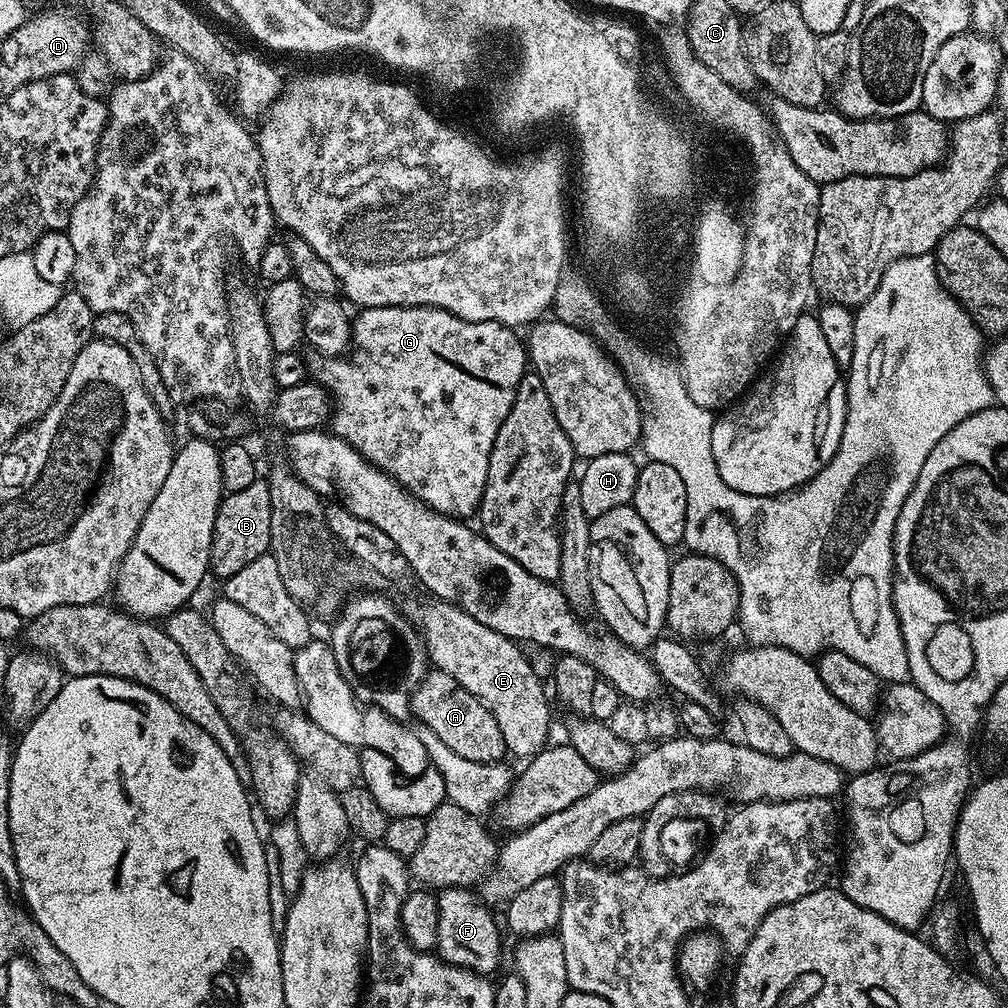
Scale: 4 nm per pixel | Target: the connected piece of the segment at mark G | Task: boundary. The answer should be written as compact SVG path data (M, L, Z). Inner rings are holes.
M419 304L410 306L378 306L377 308L360 308L355 313L352 322L352 344L350 357L344 356L322 356L312 354L307 357L308 376L315 383L321 384L328 392L332 401L330 413L330 428L335 436L342 438L362 458L366 458L369 464L382 470L390 478L397 480L415 500L420 500L427 508L435 512L441 512L443 516L453 518L468 518L477 511L480 499L486 486L486 474L490 470L490 450L494 450L494 438L498 438L498 430L502 422L506 422L506 414L510 414L510 406L514 406L514 394L518 390L518 382L524 376L529 367L526 344L518 337L517 329L507 328L498 322L474 322L463 320L452 312L441 308L426 308Z

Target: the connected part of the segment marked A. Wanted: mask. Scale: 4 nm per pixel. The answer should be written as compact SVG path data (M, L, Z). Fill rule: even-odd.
M429 670L424 681L410 693L410 712L421 720L427 731L438 734L454 754L462 758L470 758L470 762L486 762L494 764L505 759L506 749L502 730L498 730L498 722L494 722L494 714L486 710L486 706L470 690L458 686L450 674L439 670Z

